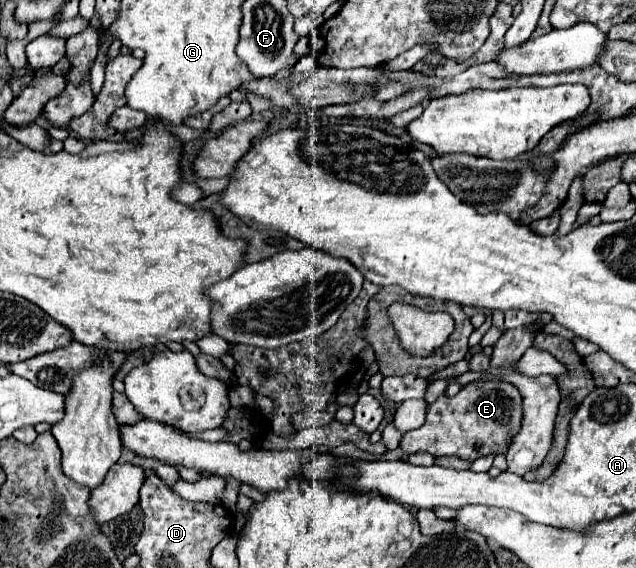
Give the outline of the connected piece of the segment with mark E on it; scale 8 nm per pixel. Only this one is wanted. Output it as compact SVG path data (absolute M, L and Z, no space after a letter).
M471 382L459 390L457 396L441 396L427 406L427 420L421 428L403 434L399 448L405 456L427 452L435 458L457 456L463 460L477 460L489 454L505 454L509 442L519 432L523 422L523 396L511 382Z

